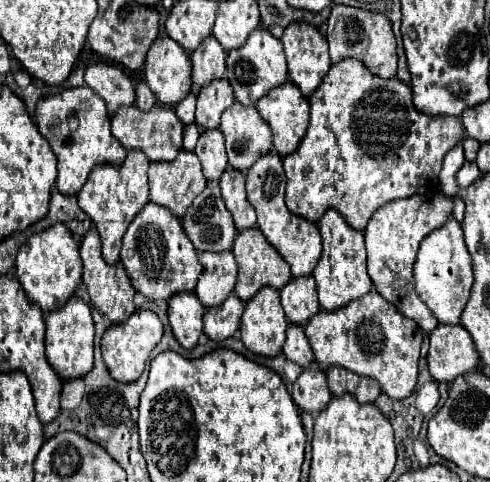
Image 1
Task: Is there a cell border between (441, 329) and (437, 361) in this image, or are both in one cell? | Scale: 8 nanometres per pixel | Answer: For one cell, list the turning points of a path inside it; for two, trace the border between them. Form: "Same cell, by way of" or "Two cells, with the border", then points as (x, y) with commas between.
Same cell, by way of (432, 352)

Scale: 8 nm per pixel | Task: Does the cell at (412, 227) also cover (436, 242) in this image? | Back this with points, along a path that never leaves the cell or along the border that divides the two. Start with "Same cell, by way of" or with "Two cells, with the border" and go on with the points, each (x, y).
Two cells, with the border (439, 322), (416, 294), (413, 265), (424, 238), (429, 236), (436, 228), (439, 228), (446, 222), (448, 216), (452, 215)

